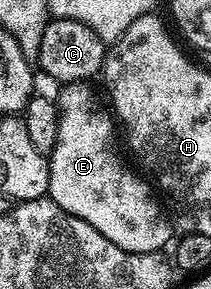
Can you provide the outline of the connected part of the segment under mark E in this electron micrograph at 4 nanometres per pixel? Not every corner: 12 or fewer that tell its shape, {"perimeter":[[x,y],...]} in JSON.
{"perimeter":[[90,87],[56,93],[48,196],[124,251],[171,244]]}

